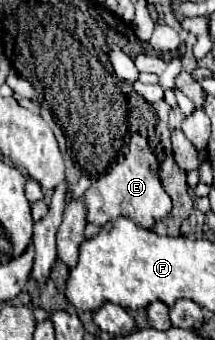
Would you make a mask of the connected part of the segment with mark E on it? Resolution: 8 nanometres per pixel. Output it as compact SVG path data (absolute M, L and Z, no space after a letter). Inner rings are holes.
M139 132L131 134L124 160L110 166L108 172L102 174L96 180L96 184L92 184L84 192L84 206L86 206L86 220L98 228L102 228L106 222L120 218L120 216L132 218L142 228L152 228L156 220L162 220L170 214L172 202L160 184L159 162L144 135ZM150 156L152 156L152 160L150 160Z

